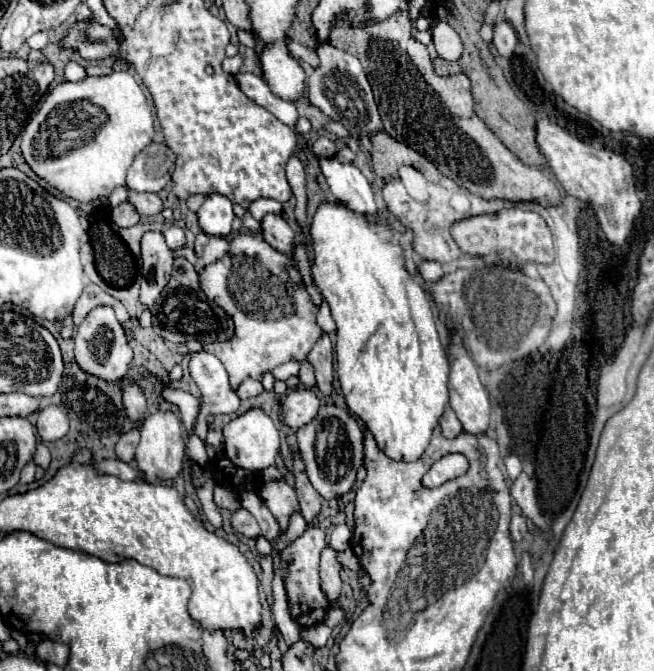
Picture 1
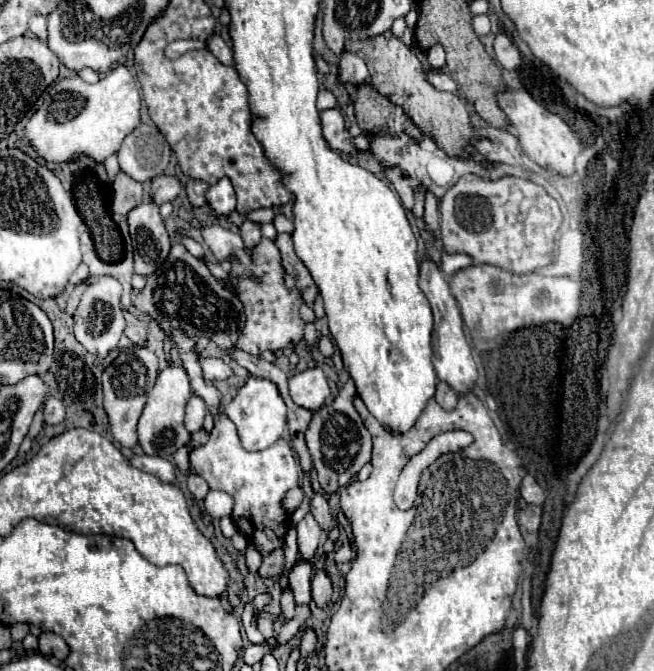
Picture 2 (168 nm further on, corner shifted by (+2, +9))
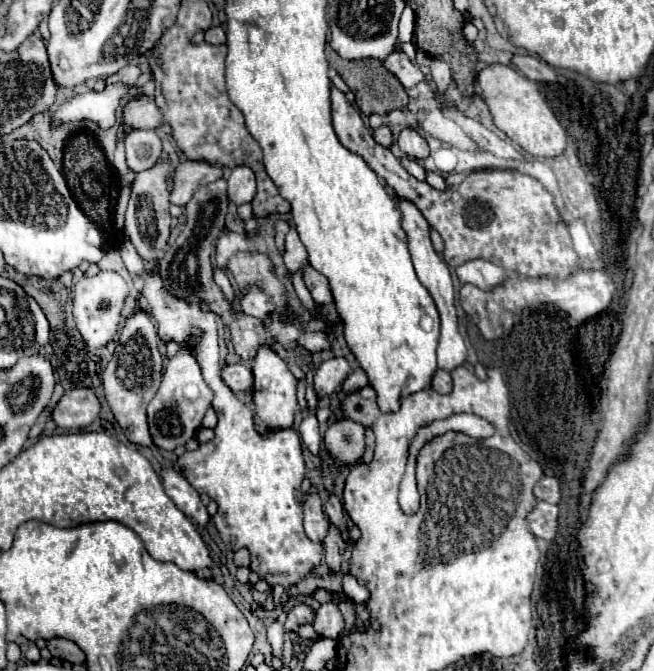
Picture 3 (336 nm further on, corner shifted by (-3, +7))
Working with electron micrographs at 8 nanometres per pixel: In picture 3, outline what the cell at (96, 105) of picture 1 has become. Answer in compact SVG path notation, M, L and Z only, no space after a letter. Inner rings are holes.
M106 85L104 91L90 91L84 95L74 95L56 109L56 123L78 119L78 121L96 121L100 127L108 129L116 125L120 117L120 105L128 97L128 87L124 85Z

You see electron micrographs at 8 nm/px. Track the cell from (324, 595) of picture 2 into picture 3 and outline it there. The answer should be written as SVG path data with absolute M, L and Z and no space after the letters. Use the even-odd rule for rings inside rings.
M324 603L320 605L320 609L316 611L316 621L314 621L314 629L328 639L340 639L346 633L346 623L344 617L338 609L338 605L334 603Z

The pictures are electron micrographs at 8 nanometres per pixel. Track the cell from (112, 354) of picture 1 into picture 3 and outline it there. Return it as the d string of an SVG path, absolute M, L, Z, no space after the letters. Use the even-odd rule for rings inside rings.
M100 271L94 277L82 275L76 281L72 313L76 319L76 327L88 347L104 347L116 337L120 329L120 311L122 311L126 295L128 295L128 287L124 279L114 271Z

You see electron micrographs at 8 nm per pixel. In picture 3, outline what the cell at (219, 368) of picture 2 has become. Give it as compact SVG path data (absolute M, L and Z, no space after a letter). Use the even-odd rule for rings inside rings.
M236 363L236 365L228 365L224 371L222 371L222 379L224 383L234 391L250 391L252 385L254 385L254 375L252 375L252 369L242 365L242 363Z

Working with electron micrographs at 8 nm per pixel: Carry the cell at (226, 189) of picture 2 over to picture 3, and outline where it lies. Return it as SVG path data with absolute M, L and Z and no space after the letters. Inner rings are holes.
M236 167L228 175L228 197L236 203L250 203L256 195L256 177L250 167Z

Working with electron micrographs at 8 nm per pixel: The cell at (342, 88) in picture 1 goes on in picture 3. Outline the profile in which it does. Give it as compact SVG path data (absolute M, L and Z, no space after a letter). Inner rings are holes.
M396 45L396 51L392 51L392 53L388 55L388 59L384 61L384 67L386 67L388 71L392 71L406 89L410 89L410 87L414 87L416 83L424 81L422 71L418 69L418 65L414 65L414 63L406 57L406 53L400 49L400 45Z

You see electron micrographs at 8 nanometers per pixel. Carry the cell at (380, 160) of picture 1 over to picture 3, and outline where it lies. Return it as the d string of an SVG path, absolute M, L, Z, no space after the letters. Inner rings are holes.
M327 40L325 52L329 65L336 69L342 79L348 83L348 87L354 91L356 103L364 115L372 115L372 113L386 115L396 107L404 109L408 105L408 95L400 85L400 81L398 81L398 103L396 103L396 77L382 65L382 61L378 59L344 60L329 46L328 42Z

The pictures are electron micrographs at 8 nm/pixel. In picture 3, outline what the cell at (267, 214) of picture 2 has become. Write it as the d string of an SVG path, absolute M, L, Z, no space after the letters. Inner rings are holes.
M276 221L276 247L280 255L284 255L284 237L288 233L288 223L286 221Z

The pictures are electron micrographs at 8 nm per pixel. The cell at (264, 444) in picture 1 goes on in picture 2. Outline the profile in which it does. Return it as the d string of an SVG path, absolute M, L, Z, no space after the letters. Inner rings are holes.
M251 377L235 395L235 399L225 407L225 415L235 423L241 445L245 451L263 451L271 447L285 429L285 403L277 387L267 379Z

